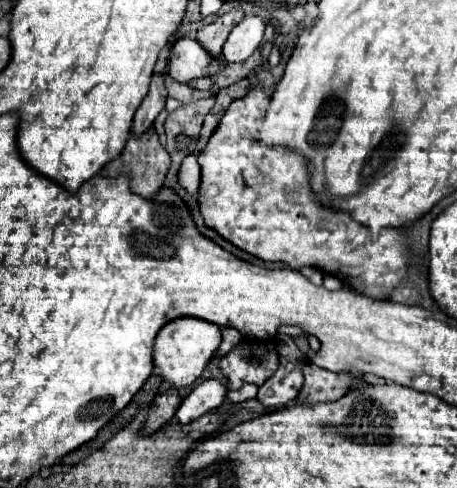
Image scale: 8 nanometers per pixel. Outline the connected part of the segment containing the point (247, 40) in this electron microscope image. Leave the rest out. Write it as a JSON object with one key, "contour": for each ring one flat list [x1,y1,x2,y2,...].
{"contour":[[245,17,223,45,223,57,233,63,245,61,261,43,265,21,261,17]]}

